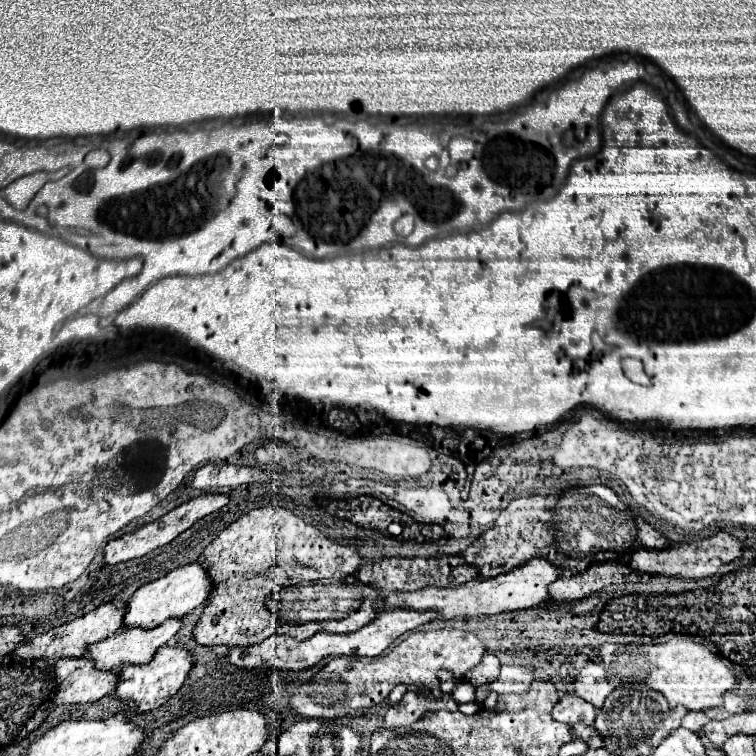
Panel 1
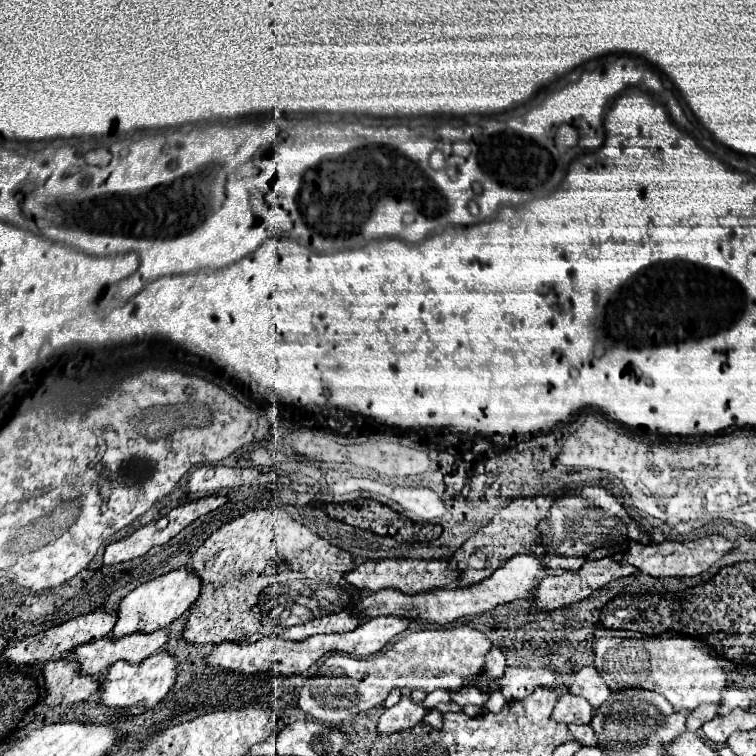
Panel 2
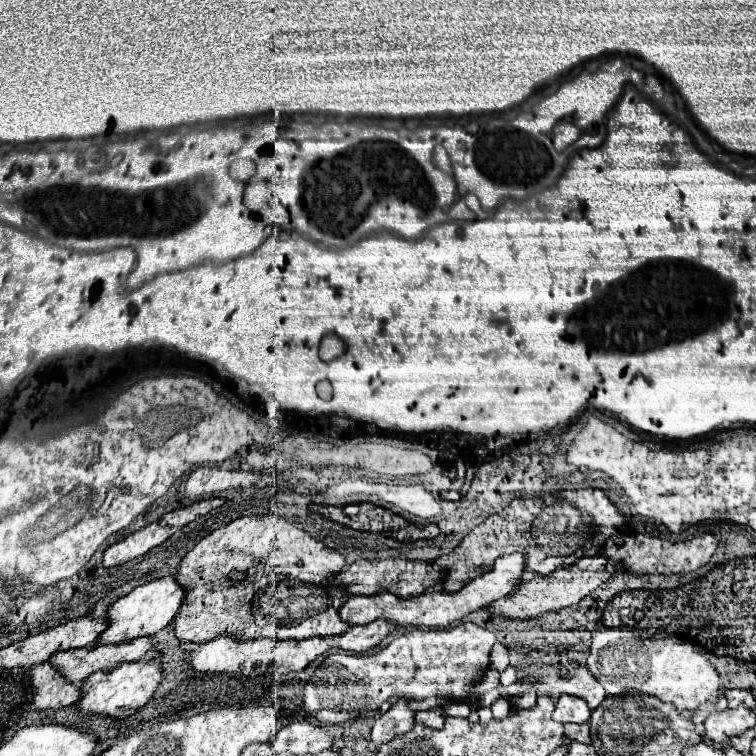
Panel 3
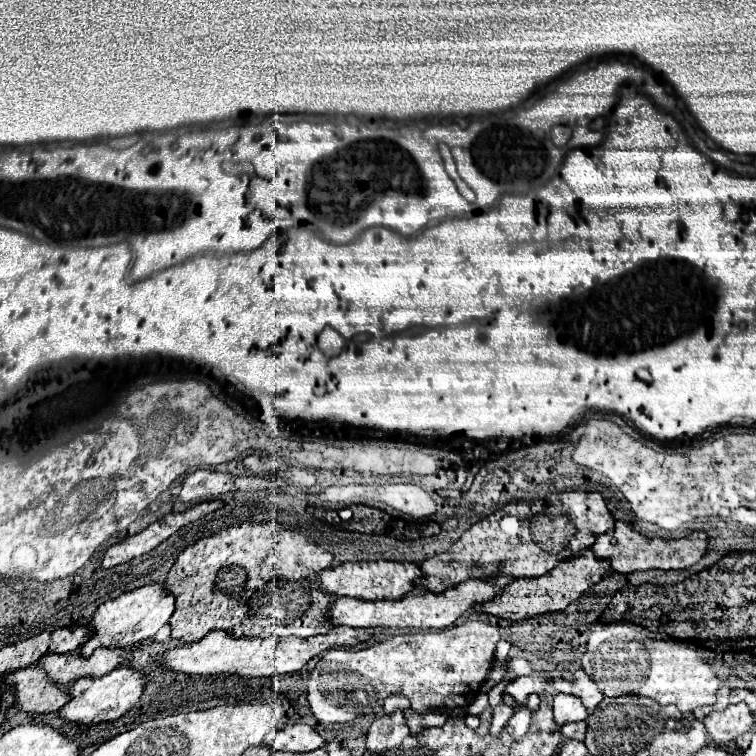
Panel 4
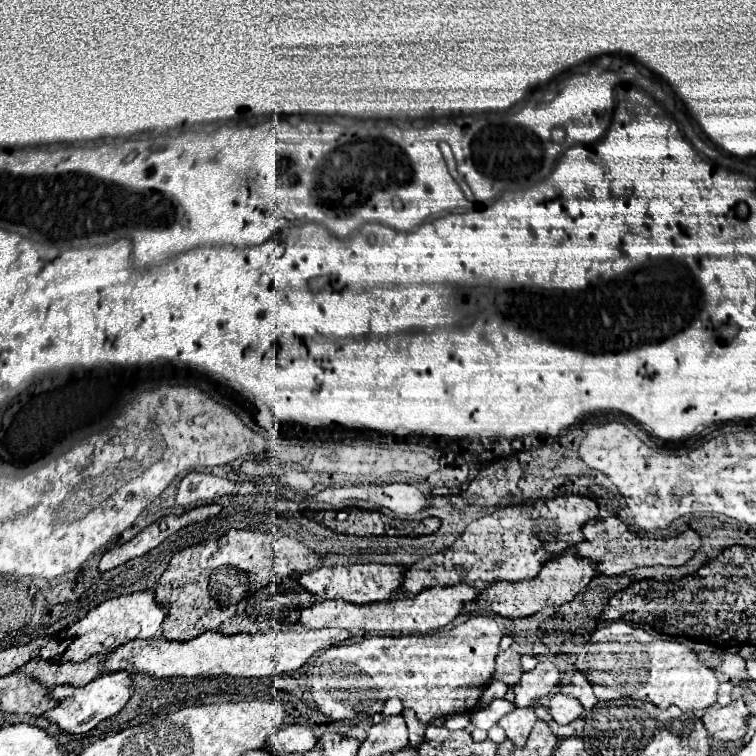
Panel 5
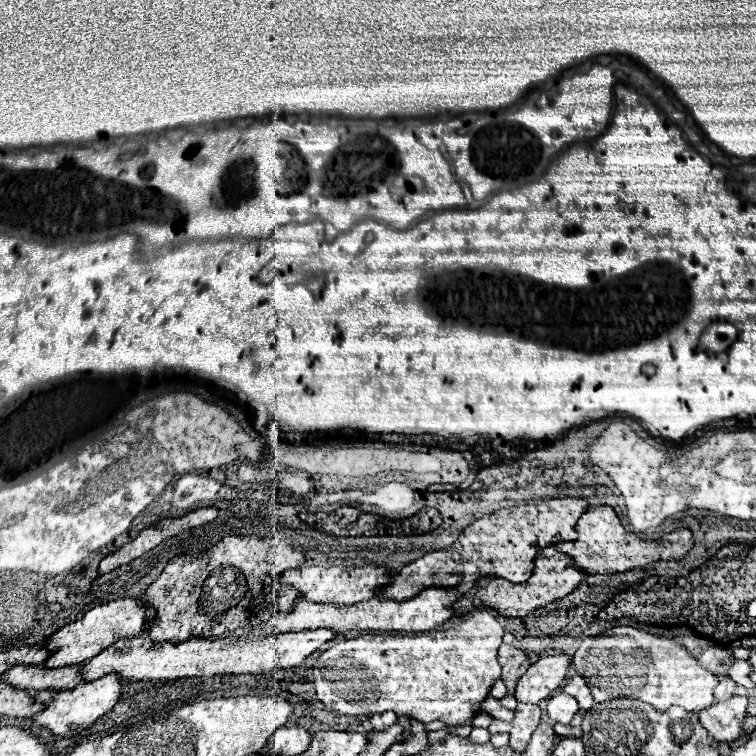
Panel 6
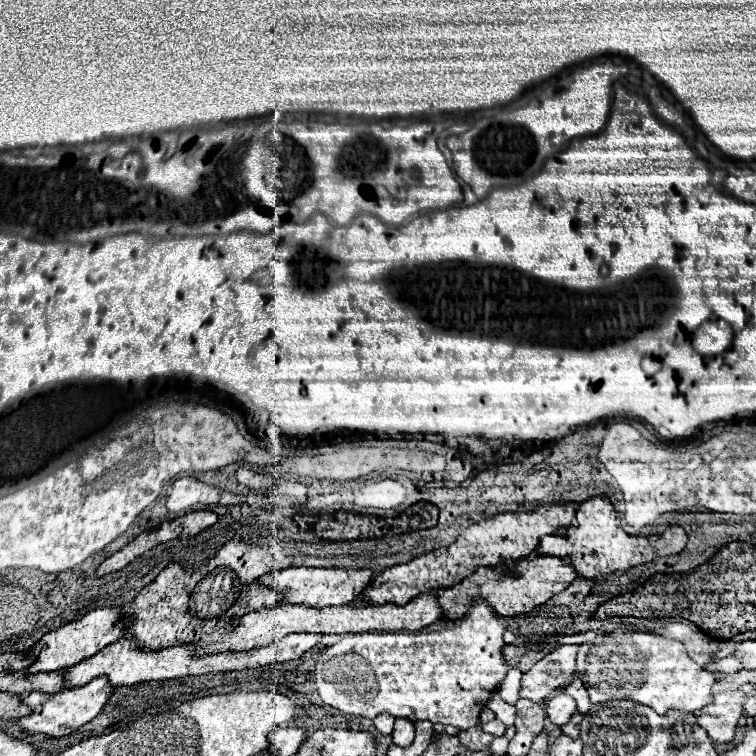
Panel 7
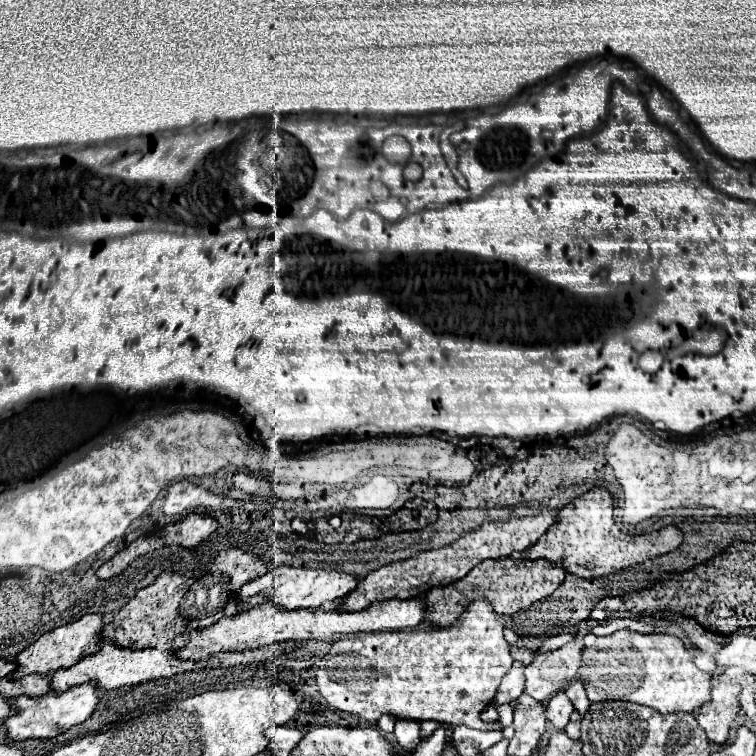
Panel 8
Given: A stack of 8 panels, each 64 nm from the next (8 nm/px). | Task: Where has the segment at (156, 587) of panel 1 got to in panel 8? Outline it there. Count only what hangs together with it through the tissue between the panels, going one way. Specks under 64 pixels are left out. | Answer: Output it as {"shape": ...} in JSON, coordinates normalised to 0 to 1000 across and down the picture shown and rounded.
{"shape":[[[111,815],[111,817],[101,820],[101,823],[93,823],[87,828],[79,828],[74,833],[69,833],[69,836],[56,839],[45,852],[40,852],[34,860],[29,860],[19,870],[21,886],[16,892],[11,892],[11,897],[21,899],[21,897],[37,894],[37,892],[56,892],[56,894],[61,894],[63,889],[98,881],[103,873],[108,873],[111,868],[119,868],[122,862],[130,860],[130,854],[135,852],[135,847],[130,844],[132,833],[135,833],[132,815]]]}

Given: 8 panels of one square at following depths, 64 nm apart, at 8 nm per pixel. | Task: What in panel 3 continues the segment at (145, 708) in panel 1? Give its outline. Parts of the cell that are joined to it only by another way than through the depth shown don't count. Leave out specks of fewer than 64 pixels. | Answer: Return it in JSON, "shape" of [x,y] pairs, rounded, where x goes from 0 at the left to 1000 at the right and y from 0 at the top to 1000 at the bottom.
{"shape":[[[196,873],[190,878],[188,876],[156,878],[153,884],[143,889],[127,889],[108,902],[106,926],[98,931],[98,939],[108,944],[167,950],[201,923],[201,915],[209,910],[212,899],[214,899],[214,886],[212,886],[209,873]]]}

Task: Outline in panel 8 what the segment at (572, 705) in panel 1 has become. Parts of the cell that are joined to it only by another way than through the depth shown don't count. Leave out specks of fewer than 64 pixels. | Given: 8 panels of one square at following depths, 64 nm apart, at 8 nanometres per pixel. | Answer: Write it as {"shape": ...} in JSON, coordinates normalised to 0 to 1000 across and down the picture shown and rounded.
{"shape":[[[735,918],[733,923],[728,923],[728,929],[722,934],[722,950],[738,966],[746,966],[746,960],[754,955],[757,942],[759,942],[759,934],[749,923],[749,918]]]}

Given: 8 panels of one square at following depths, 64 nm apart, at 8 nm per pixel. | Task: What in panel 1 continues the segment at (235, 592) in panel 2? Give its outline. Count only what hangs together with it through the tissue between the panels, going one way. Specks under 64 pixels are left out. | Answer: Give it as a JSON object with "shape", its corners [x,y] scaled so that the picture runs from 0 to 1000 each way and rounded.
{"shape":[[[349,669],[331,675],[296,698],[267,728],[262,743],[280,767],[280,783],[254,833],[254,844],[270,854],[333,854],[354,844],[360,825],[365,825],[365,815],[349,804],[349,788],[354,788],[360,772],[365,772],[354,765],[357,751],[376,751],[381,757],[381,772],[415,767],[466,770],[479,738],[463,722],[426,709],[415,696],[397,688],[384,675]]]}

